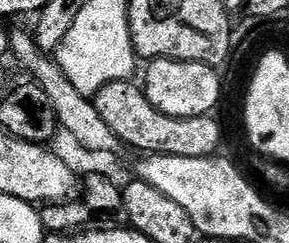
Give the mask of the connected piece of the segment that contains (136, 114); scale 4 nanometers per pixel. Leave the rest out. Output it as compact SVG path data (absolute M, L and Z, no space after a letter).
M122 79L105 85L93 97L97 113L117 133L117 137L128 148L136 147L147 155L172 155L173 157L212 157L223 143L223 127L214 114L201 117L169 117L161 113L149 101L146 90L135 81Z

